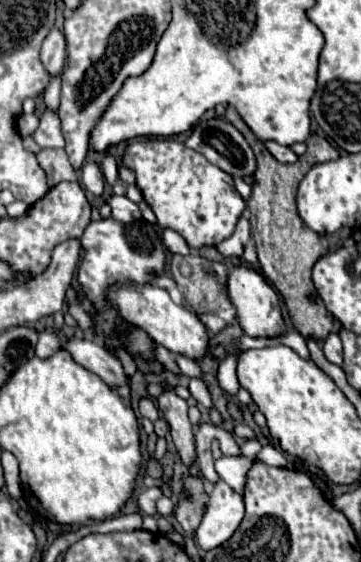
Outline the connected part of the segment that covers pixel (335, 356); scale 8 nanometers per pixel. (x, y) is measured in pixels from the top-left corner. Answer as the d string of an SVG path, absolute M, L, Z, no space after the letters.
M331 333L327 339L325 339L325 345L323 345L323 351L325 351L325 357L335 363L335 365L341 365L343 363L343 347L341 347L341 339L337 333Z

